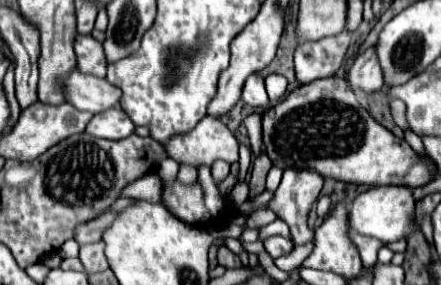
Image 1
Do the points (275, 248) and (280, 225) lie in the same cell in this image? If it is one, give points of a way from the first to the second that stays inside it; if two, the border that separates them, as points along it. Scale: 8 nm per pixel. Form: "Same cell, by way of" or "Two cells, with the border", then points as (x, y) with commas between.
Two cells, with the border (263, 242), (265, 241), (265, 238), (269, 238), (269, 236), (283, 236), (287, 240), (292, 241)

